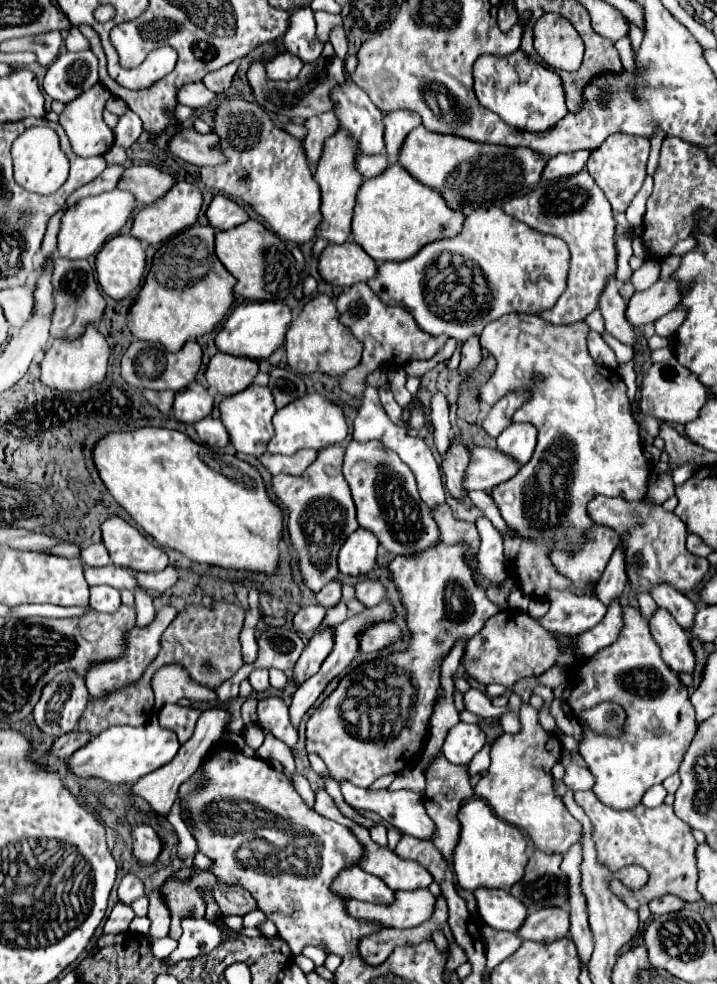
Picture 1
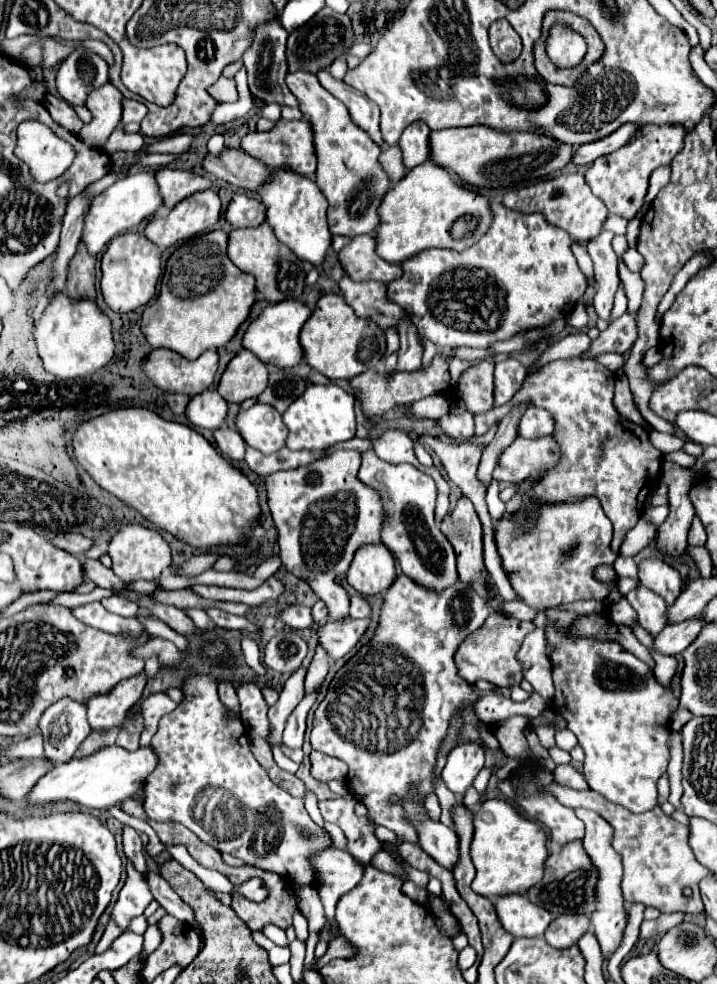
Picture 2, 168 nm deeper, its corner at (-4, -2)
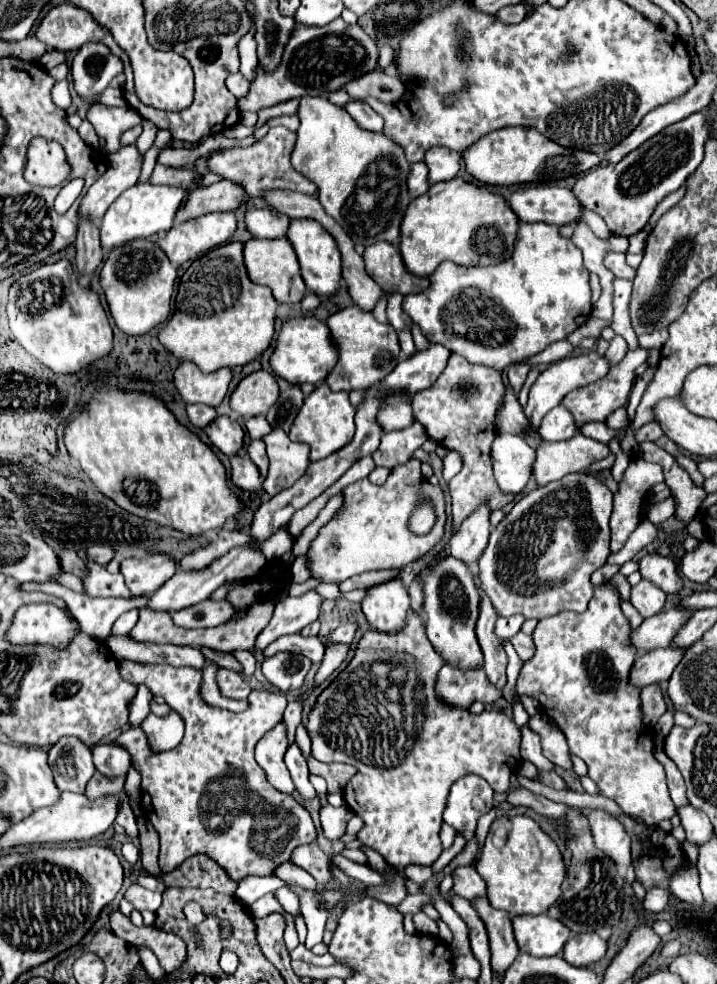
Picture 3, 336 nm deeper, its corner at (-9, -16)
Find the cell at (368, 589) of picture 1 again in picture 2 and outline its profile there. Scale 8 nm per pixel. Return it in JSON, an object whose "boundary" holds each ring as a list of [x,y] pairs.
{"boundary":[[[350,598],[350,616],[352,618],[368,618],[370,616],[370,606],[364,598]]]}

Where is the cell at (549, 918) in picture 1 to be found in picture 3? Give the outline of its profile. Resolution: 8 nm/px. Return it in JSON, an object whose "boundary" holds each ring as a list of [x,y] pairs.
{"boundary":[[[581,932],[581,934],[575,934],[567,940],[565,948],[563,948],[563,958],[573,964],[573,966],[589,966],[591,962],[599,962],[607,952],[607,942],[601,940],[595,932]]]}

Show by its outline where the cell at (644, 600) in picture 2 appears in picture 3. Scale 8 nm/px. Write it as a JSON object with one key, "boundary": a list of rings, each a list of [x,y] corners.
{"boundary":[[[641,580],[637,586],[631,588],[631,604],[645,620],[659,614],[665,606],[665,600],[667,596],[659,588],[653,588],[653,584],[649,584],[647,580]]]}

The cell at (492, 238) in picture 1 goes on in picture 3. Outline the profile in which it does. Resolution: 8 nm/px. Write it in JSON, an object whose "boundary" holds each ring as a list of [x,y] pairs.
{"boundary":[[[545,222],[519,224],[511,258],[485,268],[441,262],[429,276],[429,282],[427,290],[403,298],[403,312],[411,316],[429,342],[441,344],[449,352],[455,352],[473,364],[485,364],[499,372],[511,362],[539,354],[549,344],[563,340],[591,316],[589,272],[583,266],[581,250],[571,240],[563,238],[559,228]]]}

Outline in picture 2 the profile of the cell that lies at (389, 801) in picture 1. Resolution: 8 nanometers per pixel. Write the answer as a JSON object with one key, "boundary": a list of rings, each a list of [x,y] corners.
{"boundary":[[[406,802],[404,810],[420,836],[420,848],[430,854],[440,866],[452,870],[458,862],[458,838],[456,832],[442,822],[432,822],[418,802]]]}

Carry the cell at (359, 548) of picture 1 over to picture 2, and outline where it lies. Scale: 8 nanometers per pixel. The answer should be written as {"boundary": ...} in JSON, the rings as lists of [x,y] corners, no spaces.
{"boundary":[[[362,546],[348,570],[348,584],[362,596],[376,596],[396,580],[394,554],[384,546]]]}

